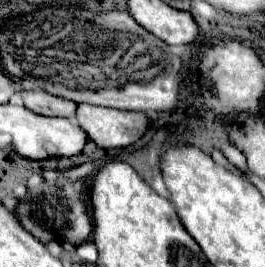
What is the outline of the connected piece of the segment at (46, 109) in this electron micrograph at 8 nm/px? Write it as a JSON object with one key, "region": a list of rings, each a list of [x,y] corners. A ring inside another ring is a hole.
{"region":[[[20,92],[20,98],[22,98],[22,104],[36,112],[36,114],[42,114],[42,116],[66,116],[66,118],[72,118],[76,114],[76,102],[70,102],[70,100],[62,100],[62,98],[56,98],[48,92]]]}

